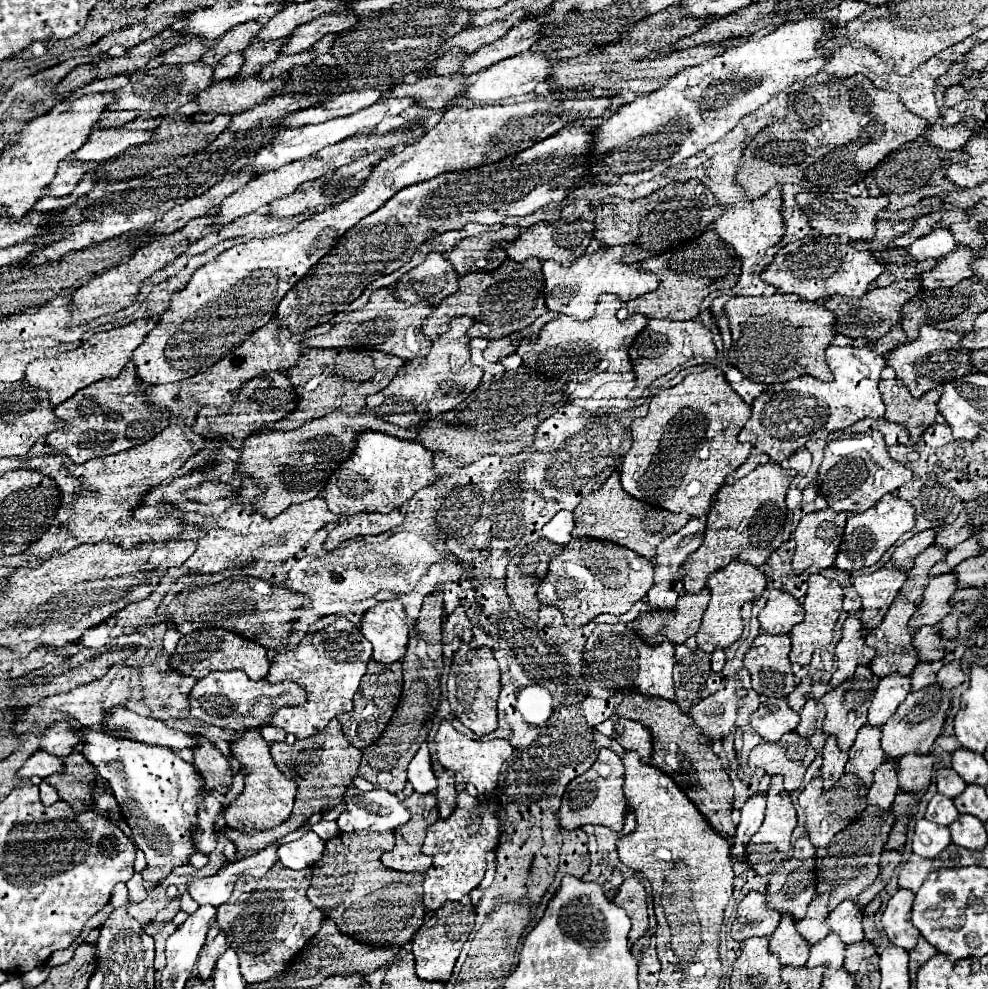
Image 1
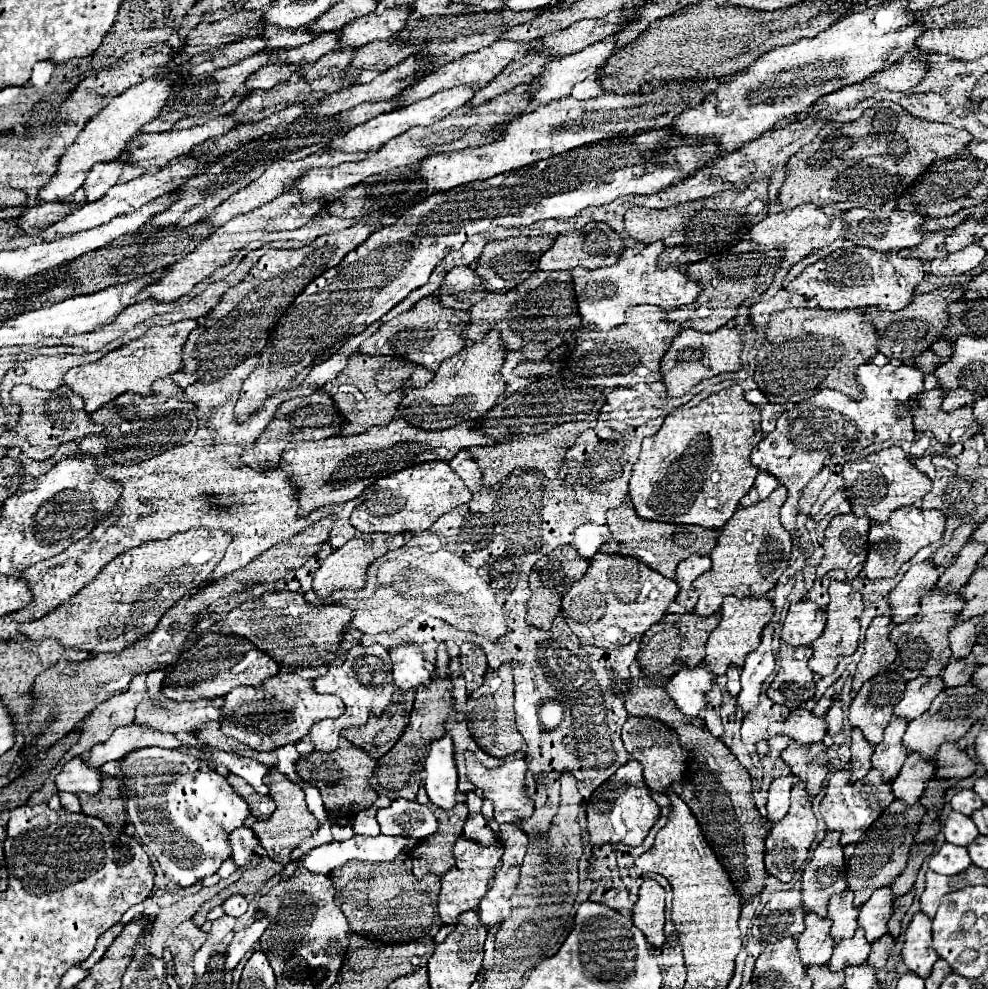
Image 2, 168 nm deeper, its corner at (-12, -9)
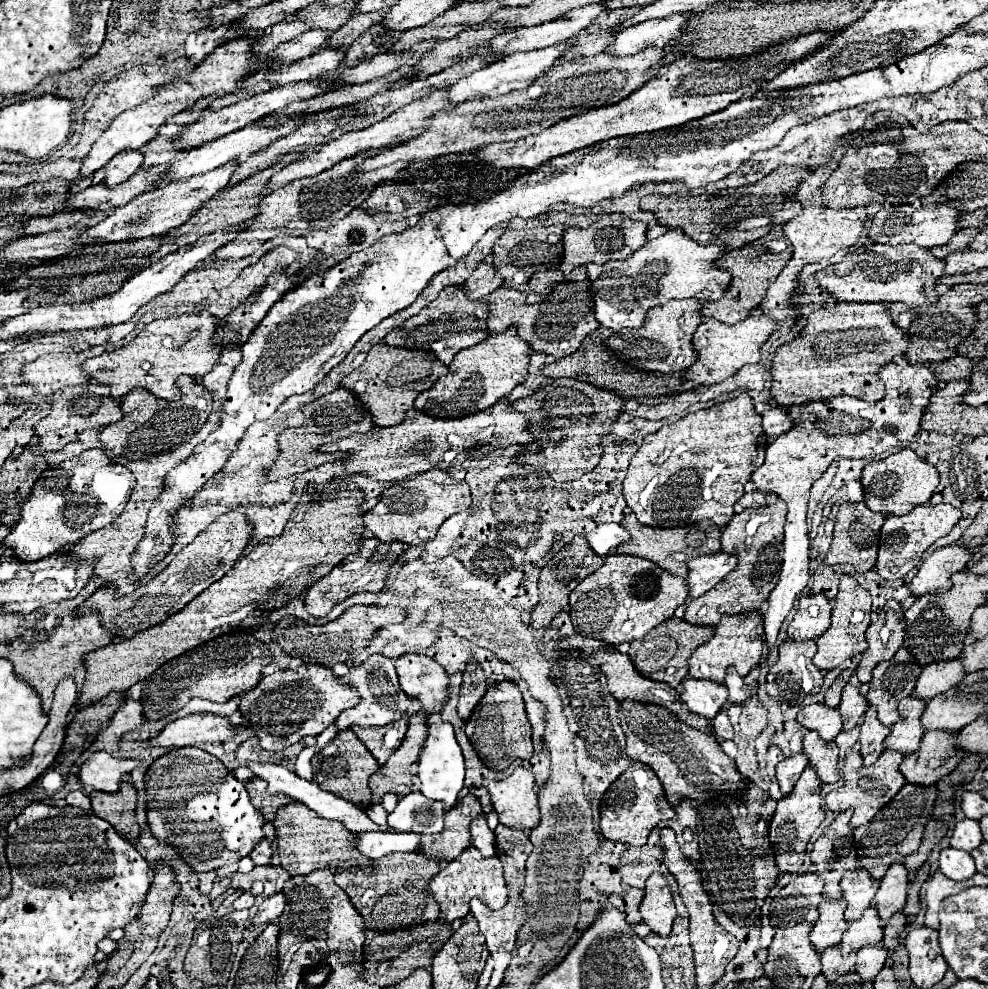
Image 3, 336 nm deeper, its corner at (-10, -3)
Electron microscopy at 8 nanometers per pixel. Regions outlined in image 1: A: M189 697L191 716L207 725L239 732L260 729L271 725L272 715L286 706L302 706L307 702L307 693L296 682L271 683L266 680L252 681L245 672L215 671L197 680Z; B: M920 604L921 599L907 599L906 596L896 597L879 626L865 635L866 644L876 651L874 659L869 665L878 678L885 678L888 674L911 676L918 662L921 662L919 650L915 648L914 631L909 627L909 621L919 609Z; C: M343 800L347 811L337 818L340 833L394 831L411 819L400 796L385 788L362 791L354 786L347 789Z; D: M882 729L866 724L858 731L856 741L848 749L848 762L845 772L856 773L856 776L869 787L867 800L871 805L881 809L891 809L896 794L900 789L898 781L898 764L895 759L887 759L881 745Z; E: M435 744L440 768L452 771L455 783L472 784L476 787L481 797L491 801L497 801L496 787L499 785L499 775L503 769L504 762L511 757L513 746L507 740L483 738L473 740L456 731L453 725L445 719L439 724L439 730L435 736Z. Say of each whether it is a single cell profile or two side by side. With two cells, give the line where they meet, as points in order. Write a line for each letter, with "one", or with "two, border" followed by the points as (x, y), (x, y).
A: one
B: one
C: one
D: two, border (886, 758), (873, 772), (871, 787)
E: one

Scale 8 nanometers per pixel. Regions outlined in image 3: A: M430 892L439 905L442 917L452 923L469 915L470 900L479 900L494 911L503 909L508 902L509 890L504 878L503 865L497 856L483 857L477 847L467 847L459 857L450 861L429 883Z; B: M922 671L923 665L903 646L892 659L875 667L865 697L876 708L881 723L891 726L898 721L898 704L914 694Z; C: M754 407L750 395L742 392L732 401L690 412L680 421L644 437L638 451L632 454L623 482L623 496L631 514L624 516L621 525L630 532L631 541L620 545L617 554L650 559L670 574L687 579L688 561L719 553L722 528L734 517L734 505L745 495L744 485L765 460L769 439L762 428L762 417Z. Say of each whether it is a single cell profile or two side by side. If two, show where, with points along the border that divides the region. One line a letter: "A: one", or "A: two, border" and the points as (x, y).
A: one
B: one
C: two, border (631, 514), (648, 526), (667, 528), (708, 519), (721, 529)

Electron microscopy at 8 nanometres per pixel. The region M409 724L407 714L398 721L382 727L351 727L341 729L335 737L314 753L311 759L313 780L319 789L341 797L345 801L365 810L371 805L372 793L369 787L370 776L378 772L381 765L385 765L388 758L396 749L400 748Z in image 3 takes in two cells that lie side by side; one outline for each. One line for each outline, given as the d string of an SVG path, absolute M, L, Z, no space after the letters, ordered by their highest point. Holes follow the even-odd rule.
M407 714L398 718L398 721L390 723L382 727L351 727L356 733L356 736L368 751L372 753L372 756L378 764L385 765L388 758L392 756L392 753L396 749L400 748L404 736L406 735L409 724L409 716Z
M351 728L339 730L327 745L314 753L311 759L313 780L318 788L350 801L362 810L371 805L372 793L369 780L370 776L378 772L380 766Z

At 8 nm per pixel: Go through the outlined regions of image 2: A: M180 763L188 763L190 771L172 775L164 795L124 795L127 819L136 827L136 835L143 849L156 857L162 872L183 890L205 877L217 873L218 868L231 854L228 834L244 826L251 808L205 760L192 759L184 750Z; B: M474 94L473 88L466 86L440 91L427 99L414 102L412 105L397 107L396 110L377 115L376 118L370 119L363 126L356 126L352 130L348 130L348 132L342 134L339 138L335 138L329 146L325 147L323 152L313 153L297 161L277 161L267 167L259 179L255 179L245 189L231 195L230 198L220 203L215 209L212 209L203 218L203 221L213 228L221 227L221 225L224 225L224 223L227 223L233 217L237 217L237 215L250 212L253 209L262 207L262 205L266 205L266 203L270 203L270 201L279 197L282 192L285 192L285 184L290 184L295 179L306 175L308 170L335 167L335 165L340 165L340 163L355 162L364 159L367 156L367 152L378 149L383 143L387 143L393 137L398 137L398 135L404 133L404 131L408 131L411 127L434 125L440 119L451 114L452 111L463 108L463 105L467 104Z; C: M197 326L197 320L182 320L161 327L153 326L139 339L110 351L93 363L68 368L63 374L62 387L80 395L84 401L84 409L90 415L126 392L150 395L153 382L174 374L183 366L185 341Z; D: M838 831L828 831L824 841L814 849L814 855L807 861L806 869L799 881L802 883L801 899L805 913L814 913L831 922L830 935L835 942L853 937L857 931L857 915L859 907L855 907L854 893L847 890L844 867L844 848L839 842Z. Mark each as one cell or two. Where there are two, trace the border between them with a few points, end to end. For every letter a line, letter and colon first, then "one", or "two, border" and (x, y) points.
A: one
B: two, border (324, 151), (345, 152), (366, 152)
C: one
D: two, border (846, 890), (844, 889), (840, 893), (836, 893), (828, 901), (825, 916)

